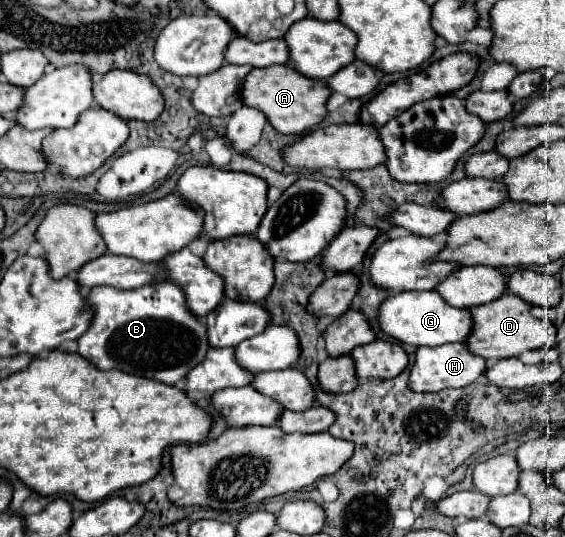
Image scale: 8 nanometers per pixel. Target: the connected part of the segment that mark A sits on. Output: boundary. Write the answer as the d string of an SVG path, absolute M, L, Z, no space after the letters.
M273 65L273 67L253 69L247 75L243 83L243 91L241 91L243 103L263 111L269 123L279 133L285 133L285 135L301 135L305 131L315 129L327 115L329 95L331 95L331 89L327 87L327 83L303 77L291 65Z

